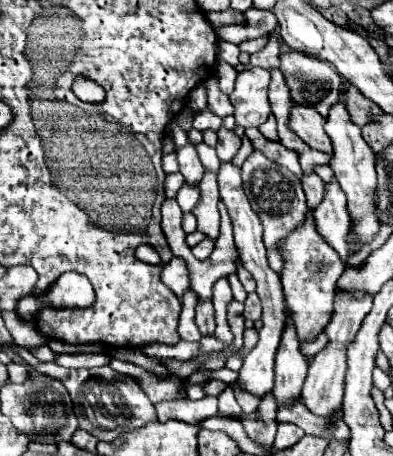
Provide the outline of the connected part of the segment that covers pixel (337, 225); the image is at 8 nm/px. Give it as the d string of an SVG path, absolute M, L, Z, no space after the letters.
M335 179L325 183L325 195L321 205L315 209L315 221L317 221L317 231L339 253L339 257L347 261L349 255L347 255L345 237L347 237L351 219L347 215L347 199L339 183L335 183Z

